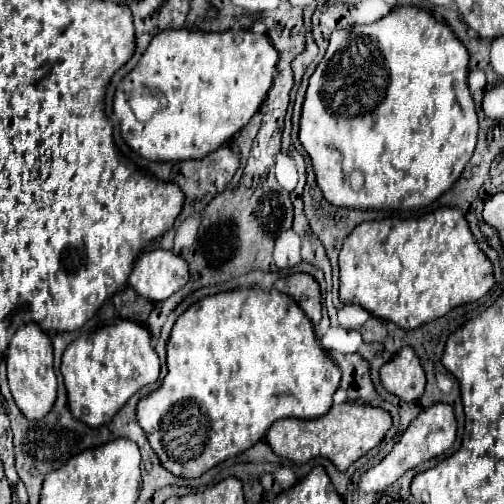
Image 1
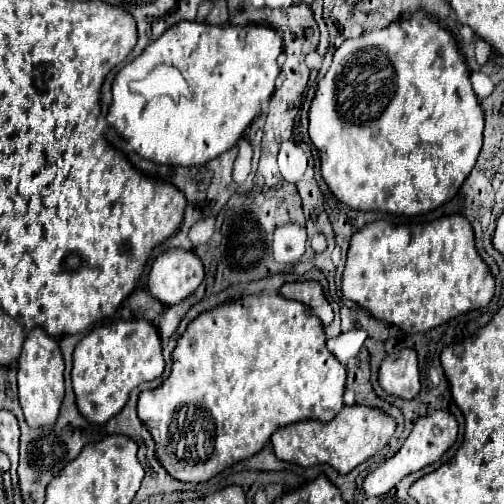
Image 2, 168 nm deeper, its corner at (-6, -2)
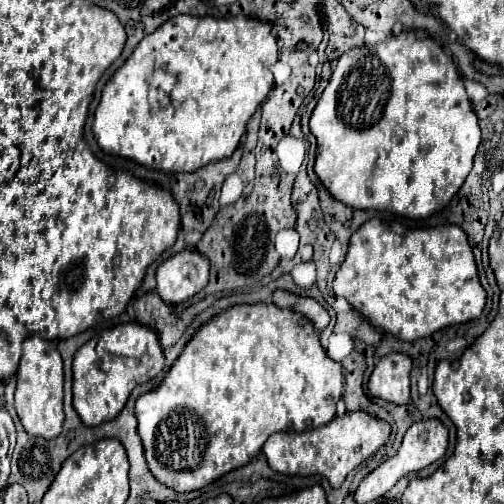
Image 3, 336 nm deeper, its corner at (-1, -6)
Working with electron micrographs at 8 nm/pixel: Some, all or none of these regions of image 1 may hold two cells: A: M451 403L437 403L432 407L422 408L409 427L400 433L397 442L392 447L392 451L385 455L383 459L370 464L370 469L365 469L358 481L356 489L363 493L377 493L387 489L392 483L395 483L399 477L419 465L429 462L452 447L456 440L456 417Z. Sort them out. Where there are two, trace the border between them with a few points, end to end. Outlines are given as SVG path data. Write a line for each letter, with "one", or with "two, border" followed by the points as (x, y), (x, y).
A: one

